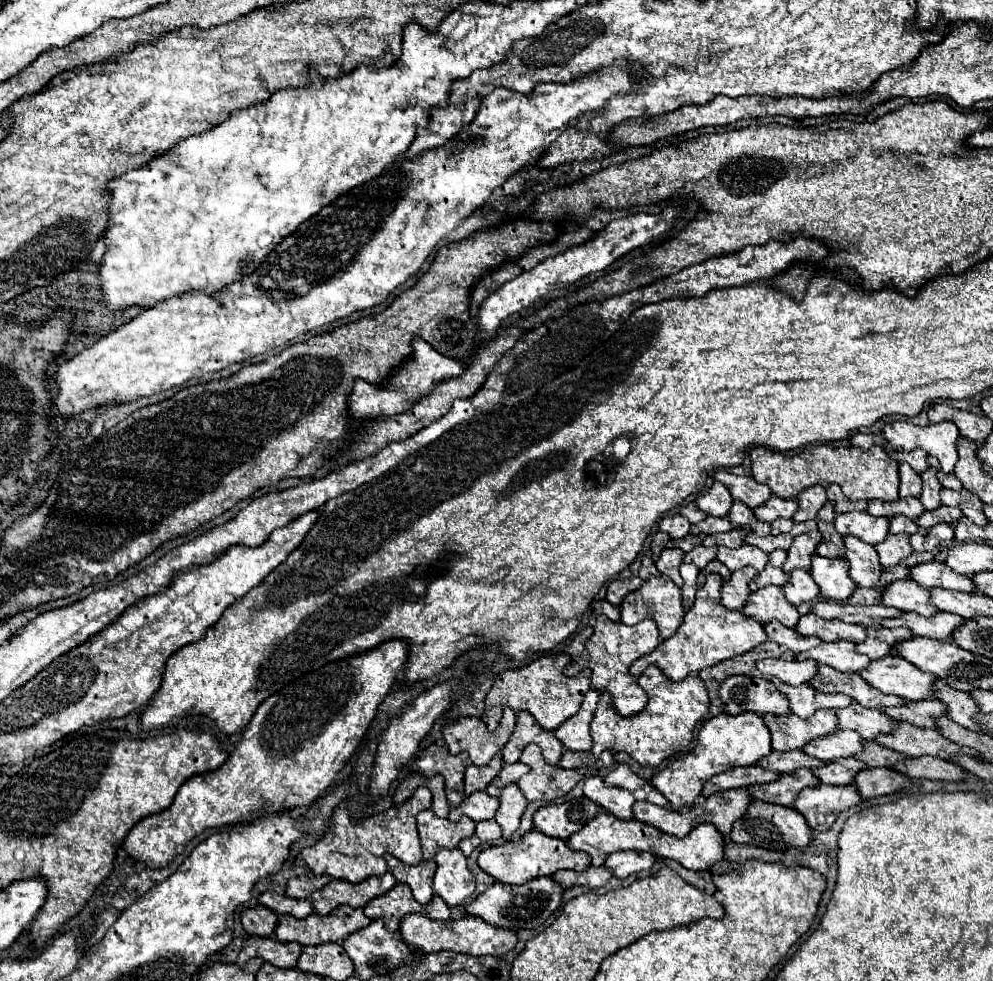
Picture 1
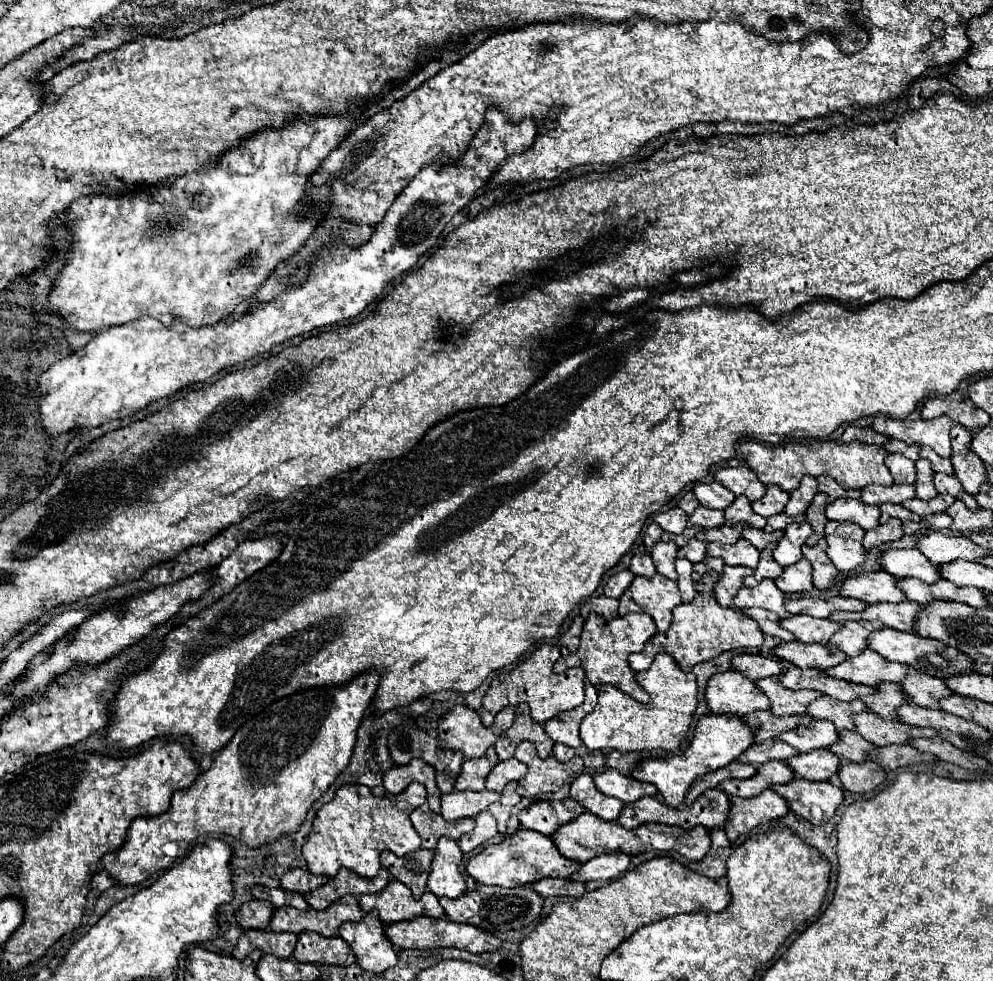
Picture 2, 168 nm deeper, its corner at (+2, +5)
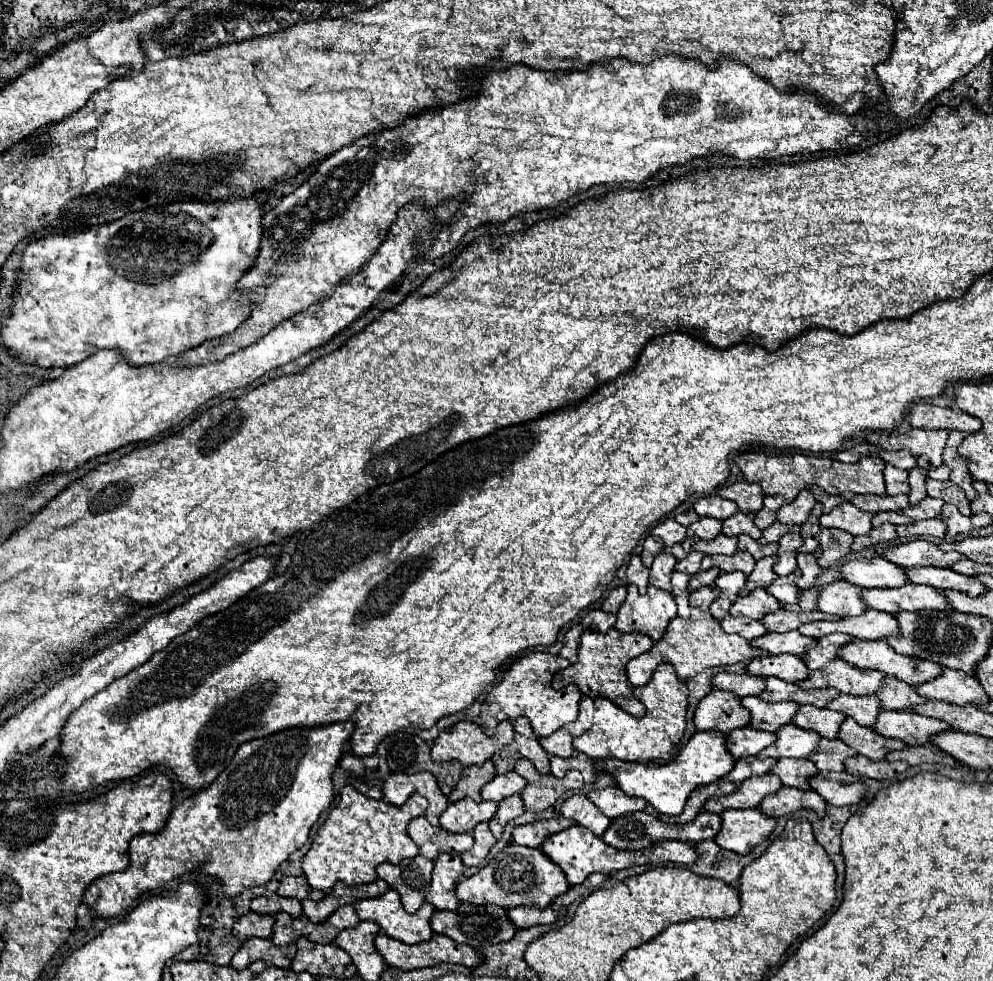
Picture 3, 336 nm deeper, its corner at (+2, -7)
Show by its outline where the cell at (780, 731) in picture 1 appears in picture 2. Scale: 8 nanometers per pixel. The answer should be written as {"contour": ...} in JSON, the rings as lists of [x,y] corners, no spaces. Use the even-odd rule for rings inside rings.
{"contour":[[[753,711],[743,717],[755,729],[755,743],[763,743],[775,739],[777,735],[797,729],[801,725],[811,725],[815,719],[809,715],[789,715],[789,717],[773,717],[769,711]]]}

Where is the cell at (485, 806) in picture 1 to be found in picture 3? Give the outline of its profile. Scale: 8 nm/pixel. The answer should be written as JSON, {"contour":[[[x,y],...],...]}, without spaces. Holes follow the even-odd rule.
{"contour":[[[465,797],[457,803],[449,803],[447,809],[441,813],[439,825],[453,833],[471,833],[473,827],[481,821],[489,821],[497,813],[497,805],[491,801],[475,803],[473,799]]]}

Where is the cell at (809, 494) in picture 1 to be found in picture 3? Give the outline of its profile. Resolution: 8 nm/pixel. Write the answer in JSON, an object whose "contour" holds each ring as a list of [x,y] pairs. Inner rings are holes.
{"contour":[[[803,489],[795,501],[791,503],[785,503],[779,511],[777,511],[777,521],[779,523],[787,523],[787,525],[803,525],[805,519],[809,517],[811,509],[815,505],[815,497],[811,495],[809,489]]]}

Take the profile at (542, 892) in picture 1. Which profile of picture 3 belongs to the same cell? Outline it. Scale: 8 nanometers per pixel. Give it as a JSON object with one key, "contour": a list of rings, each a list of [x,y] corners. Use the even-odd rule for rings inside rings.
{"contour":[[[459,903],[457,911],[435,911],[431,917],[431,929],[433,933],[445,935],[473,949],[483,949],[489,945],[509,941],[517,933],[513,923],[507,919],[507,909],[501,909],[497,905],[471,905],[471,903]]]}

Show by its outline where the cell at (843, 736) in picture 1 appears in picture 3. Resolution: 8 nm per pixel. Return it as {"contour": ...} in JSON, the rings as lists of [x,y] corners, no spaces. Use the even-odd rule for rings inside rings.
{"contour":[[[783,725],[781,731],[777,733],[777,741],[763,749],[757,757],[765,759],[765,757],[773,757],[773,759],[781,759],[781,757],[795,757],[795,759],[807,759],[817,743],[819,743],[819,735],[813,731],[805,731],[799,729],[797,725]]]}

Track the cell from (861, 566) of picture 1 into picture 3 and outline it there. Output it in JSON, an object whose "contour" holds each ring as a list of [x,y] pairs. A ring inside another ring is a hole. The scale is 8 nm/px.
{"contour":[[[821,529],[819,535],[819,545],[821,545],[821,555],[819,555],[819,565],[829,567],[837,561],[841,561],[849,551],[851,551],[853,535],[843,533],[841,529]]]}

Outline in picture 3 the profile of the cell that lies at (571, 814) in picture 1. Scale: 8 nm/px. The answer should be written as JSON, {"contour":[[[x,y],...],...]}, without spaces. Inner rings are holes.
{"contour":[[[555,817],[555,819],[547,819],[547,821],[535,821],[535,823],[527,823],[527,825],[519,825],[513,831],[513,843],[517,845],[525,845],[525,847],[541,847],[541,843],[553,835],[559,833],[563,829],[569,829],[573,825],[571,819],[565,817]]]}

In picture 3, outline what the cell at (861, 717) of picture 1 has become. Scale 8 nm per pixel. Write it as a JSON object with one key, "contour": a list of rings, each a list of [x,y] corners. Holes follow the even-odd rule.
{"contour":[[[801,705],[791,723],[805,731],[815,731],[825,739],[835,739],[843,719],[845,719],[845,715],[841,715],[837,711],[819,709],[815,705]]]}

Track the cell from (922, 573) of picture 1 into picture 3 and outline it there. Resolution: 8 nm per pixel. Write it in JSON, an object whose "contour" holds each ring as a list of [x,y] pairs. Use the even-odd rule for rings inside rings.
{"contour":[[[883,557],[847,561],[841,565],[841,577],[857,587],[899,587],[907,583],[905,571]]]}

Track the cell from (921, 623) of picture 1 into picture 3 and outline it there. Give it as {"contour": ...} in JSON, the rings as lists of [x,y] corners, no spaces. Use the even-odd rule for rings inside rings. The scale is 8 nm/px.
{"contour":[[[867,609],[865,613],[857,617],[845,617],[837,621],[815,621],[815,623],[805,623],[799,627],[803,635],[809,635],[813,639],[829,635],[829,633],[847,633],[855,639],[865,639],[865,641],[875,641],[875,639],[885,639],[887,635],[897,635],[897,619],[891,613],[881,613]]]}

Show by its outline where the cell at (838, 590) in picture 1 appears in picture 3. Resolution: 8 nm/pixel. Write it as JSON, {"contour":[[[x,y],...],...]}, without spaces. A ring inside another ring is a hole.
{"contour":[[[799,553],[797,555],[797,567],[801,569],[801,577],[797,579],[797,587],[799,589],[809,589],[813,583],[815,583],[815,579],[817,579],[817,575],[821,573],[821,567],[817,565],[817,557],[813,555],[813,553]]]}

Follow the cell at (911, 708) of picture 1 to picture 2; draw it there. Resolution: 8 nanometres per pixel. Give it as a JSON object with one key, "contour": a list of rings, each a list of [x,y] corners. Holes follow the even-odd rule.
{"contour":[[[881,683],[879,693],[865,695],[861,701],[869,707],[869,711],[877,713],[883,719],[897,719],[897,709],[905,703],[909,703],[909,697],[905,697],[905,691],[897,683]]]}

